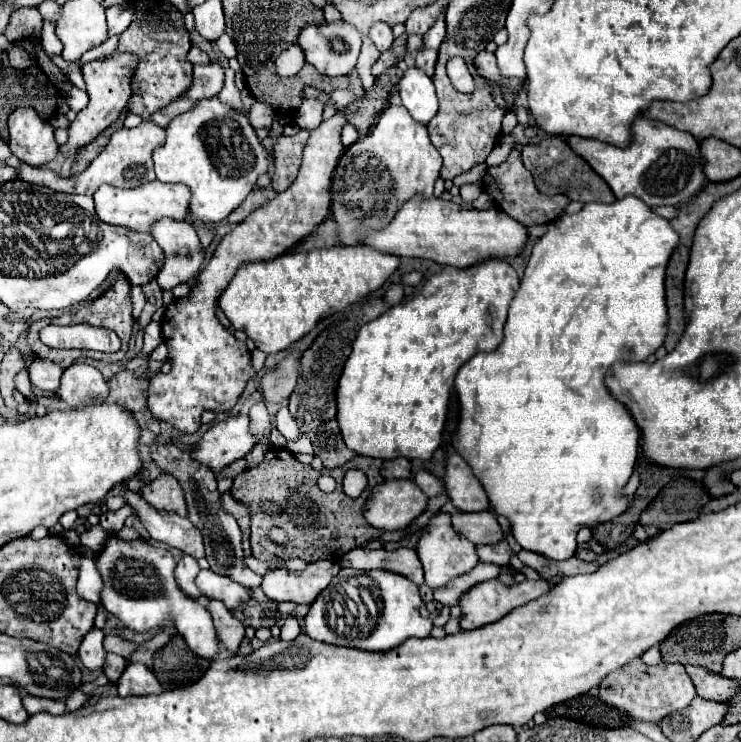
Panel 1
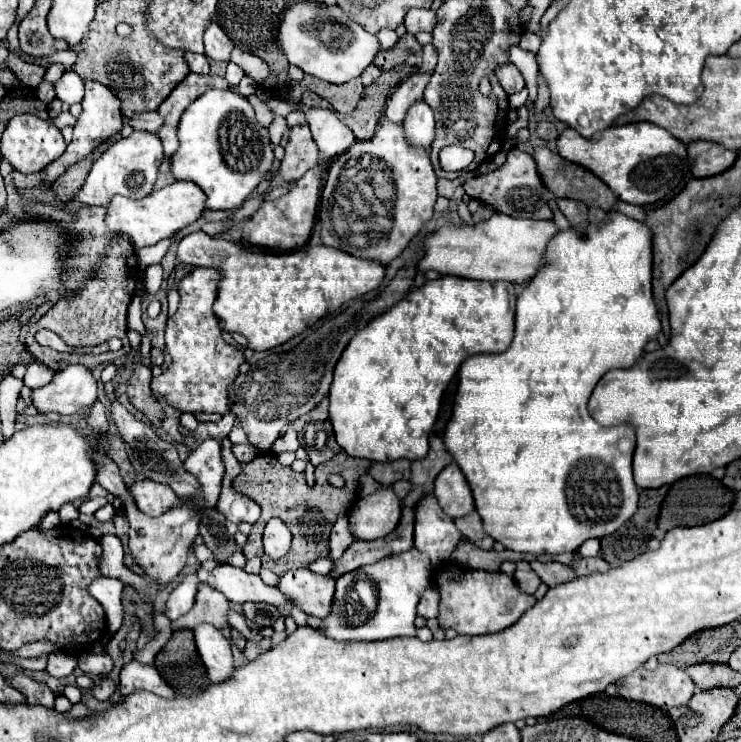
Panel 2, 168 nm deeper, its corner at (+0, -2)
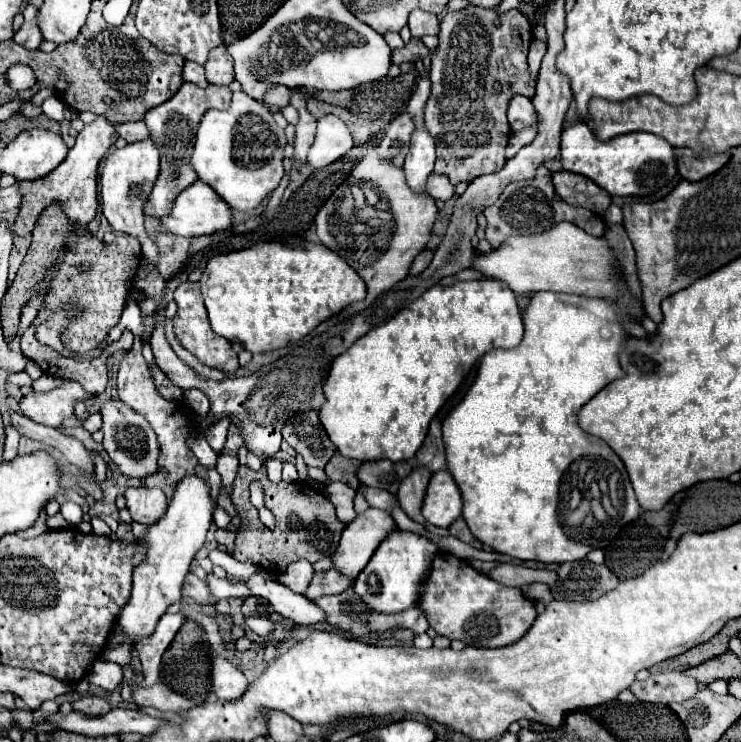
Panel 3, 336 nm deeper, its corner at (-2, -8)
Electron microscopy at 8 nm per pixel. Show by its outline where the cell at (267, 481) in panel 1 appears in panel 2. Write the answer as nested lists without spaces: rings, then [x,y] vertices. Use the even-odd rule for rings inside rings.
[[[273,452],[259,454],[255,460],[251,460],[247,464],[241,464],[241,474],[233,480],[233,488],[239,494],[255,500],[261,506],[261,510],[263,510],[261,512],[261,518],[253,524],[253,528],[249,532],[247,544],[243,546],[245,558],[259,556],[265,568],[273,570],[275,574],[285,574],[287,570],[303,568],[309,562],[313,562],[313,560],[323,558],[323,556],[329,554],[329,534],[331,534],[331,528],[333,528],[337,516],[343,514],[343,512],[347,512],[347,508],[357,500],[359,478],[371,466],[369,460],[353,458],[353,456],[345,454],[345,452],[339,452],[335,458],[337,458],[337,464],[339,464],[337,466],[337,472],[341,472],[341,476],[345,478],[345,486],[341,490],[339,488],[331,488],[327,482],[317,484],[313,488],[307,486],[305,484],[305,476],[299,474],[299,472],[293,472],[287,466],[281,466],[277,462],[277,456]],[[273,516],[281,518],[287,524],[287,528],[291,530],[291,534],[293,534],[291,550],[283,558],[279,558],[279,560],[273,560],[271,556],[267,556],[263,552],[263,544],[261,544],[263,528],[265,528],[267,520],[273,518]]]

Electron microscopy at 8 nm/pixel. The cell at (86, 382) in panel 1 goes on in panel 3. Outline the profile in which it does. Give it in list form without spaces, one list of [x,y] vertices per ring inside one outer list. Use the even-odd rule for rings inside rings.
[[[69,380],[49,392],[35,392],[31,396],[23,396],[19,408],[33,422],[59,428],[65,418],[73,416],[75,404],[87,400],[89,394],[83,390],[83,386],[79,382]]]

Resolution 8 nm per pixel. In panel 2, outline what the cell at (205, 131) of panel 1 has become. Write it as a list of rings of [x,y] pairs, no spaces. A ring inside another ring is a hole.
[[[209,90],[197,98],[181,116],[179,124],[179,150],[171,158],[171,174],[175,180],[191,180],[207,194],[209,210],[237,210],[247,200],[247,196],[267,178],[271,178],[273,166],[273,146],[269,142],[269,132],[255,120],[255,110],[249,100],[233,90]]]

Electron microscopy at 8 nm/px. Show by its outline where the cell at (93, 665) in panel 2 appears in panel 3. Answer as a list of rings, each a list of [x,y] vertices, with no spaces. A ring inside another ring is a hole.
[[[95,660],[93,666],[87,670],[87,676],[85,676],[91,684],[97,684],[101,686],[103,690],[115,690],[121,680],[123,680],[123,672],[121,672],[121,666],[119,664],[113,664],[113,662],[107,662],[107,660]]]

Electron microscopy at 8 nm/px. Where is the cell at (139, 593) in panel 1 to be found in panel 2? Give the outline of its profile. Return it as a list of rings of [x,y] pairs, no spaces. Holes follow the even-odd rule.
[[[201,624],[193,630],[197,650],[201,654],[201,660],[207,668],[207,676],[211,682],[223,682],[227,680],[235,666],[233,666],[233,654],[231,654],[231,644],[223,634],[211,626],[211,624]]]

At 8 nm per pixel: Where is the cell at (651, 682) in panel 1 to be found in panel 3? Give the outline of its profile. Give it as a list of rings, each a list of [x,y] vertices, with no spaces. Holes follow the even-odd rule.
[[[663,672],[651,674],[647,680],[635,680],[629,688],[637,700],[651,704],[671,704],[685,702],[695,696],[699,686],[695,678],[685,676],[683,672]]]

